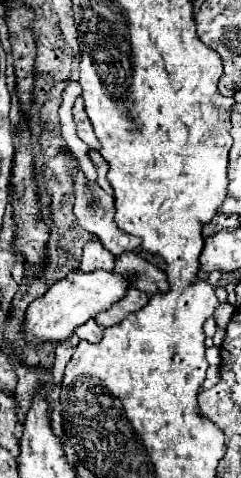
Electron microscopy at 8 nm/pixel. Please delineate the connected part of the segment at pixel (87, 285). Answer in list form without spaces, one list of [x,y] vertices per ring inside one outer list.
[[[74,270],[66,278],[54,282],[42,298],[36,298],[28,306],[26,322],[22,328],[24,338],[34,344],[68,340],[74,334],[76,326],[82,326],[84,322],[94,318],[98,312],[104,312],[110,306],[114,306],[114,302],[126,296],[128,288],[130,288],[130,282],[122,274],[102,272],[102,270],[94,270],[94,272]]]

